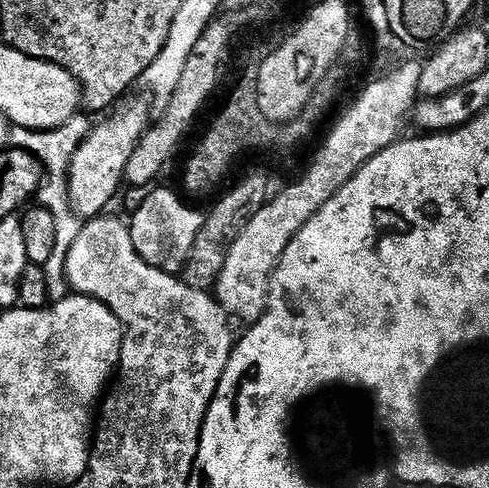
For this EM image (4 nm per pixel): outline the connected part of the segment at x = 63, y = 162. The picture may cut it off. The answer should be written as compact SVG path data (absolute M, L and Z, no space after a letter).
M78 113L73 119L66 121L61 127L55 127L52 131L21 130L18 135L19 150L28 151L29 154L36 156L44 167L45 176L38 192L38 203L56 218L58 225L56 252L54 257L50 257L50 261L46 261L46 265L42 268L42 274L52 285L56 285L56 282L61 282L64 279L66 257L70 253L74 241L78 241L82 230L81 220L72 212L72 206L68 203L68 170L72 165L72 158L76 151L84 144L85 137L94 126L93 120L90 121L87 117L89 118L87 114Z

